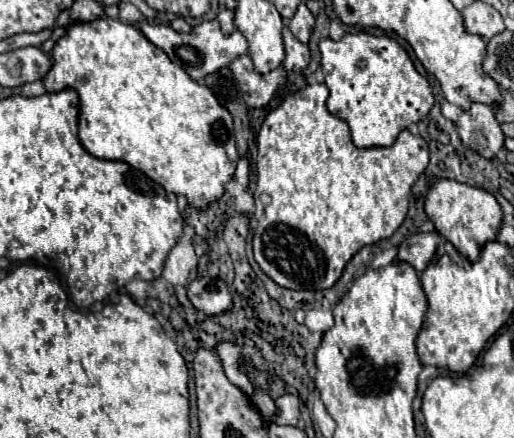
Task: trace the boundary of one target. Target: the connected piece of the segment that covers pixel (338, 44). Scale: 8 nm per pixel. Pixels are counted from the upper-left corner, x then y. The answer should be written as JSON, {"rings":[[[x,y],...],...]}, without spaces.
{"rings":[[[347,33],[341,41],[323,39],[319,49],[325,85],[329,87],[327,109],[349,125],[359,149],[393,145],[405,127],[425,119],[435,105],[429,81],[417,73],[405,49],[391,37]]]}

